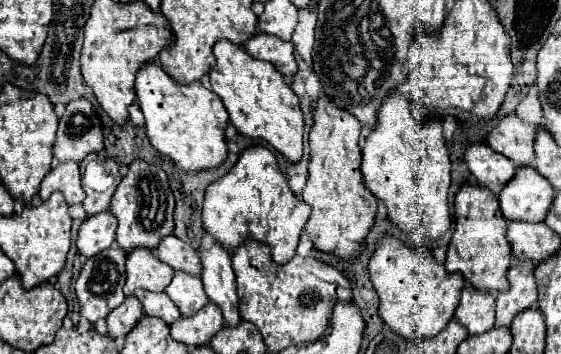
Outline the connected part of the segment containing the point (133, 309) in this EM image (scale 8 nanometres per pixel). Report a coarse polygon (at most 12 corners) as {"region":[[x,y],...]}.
{"region":[[137,296],[125,298],[107,316],[111,338],[127,334],[141,318]]}

